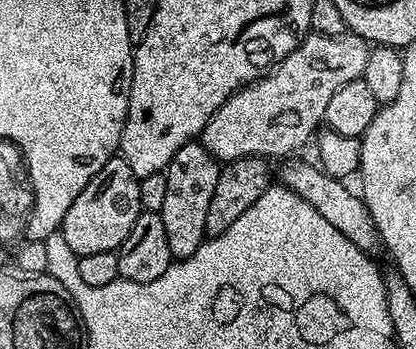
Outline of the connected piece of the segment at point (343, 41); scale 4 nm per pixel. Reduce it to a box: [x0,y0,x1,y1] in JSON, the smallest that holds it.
[200,34,371,162]

